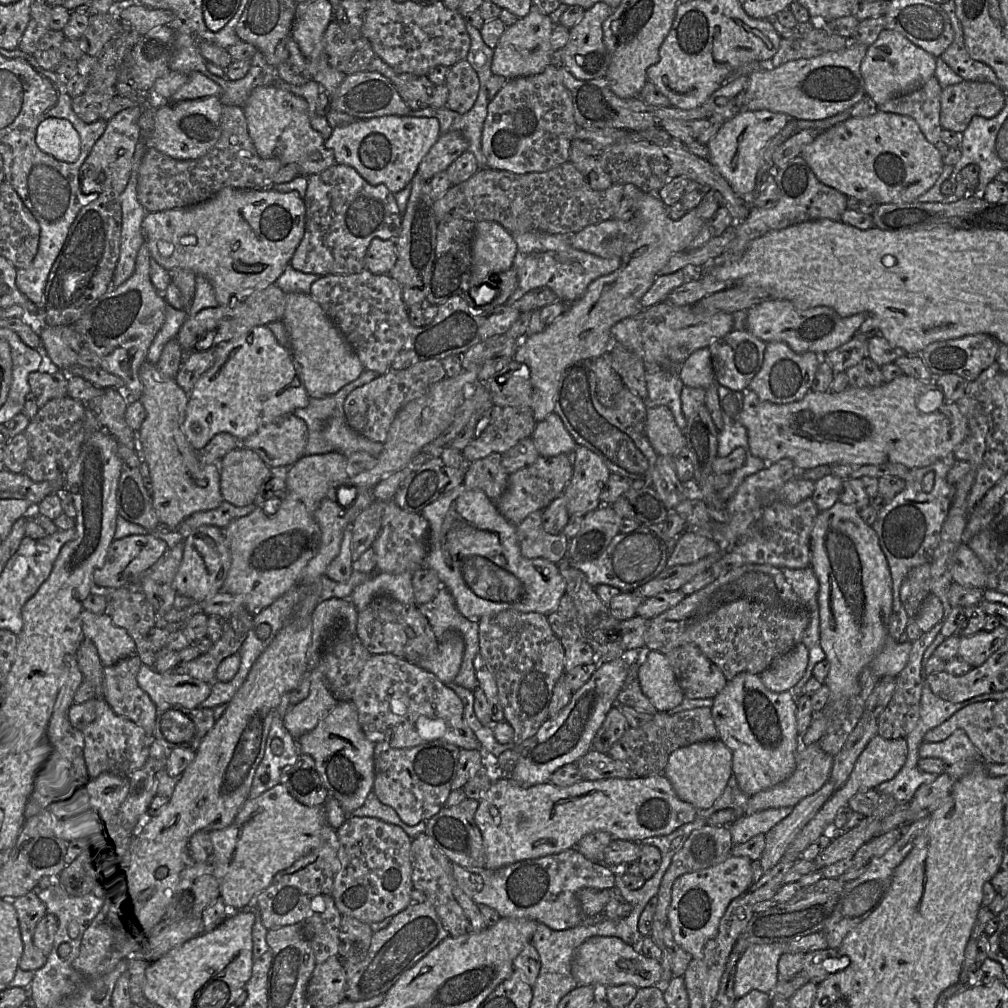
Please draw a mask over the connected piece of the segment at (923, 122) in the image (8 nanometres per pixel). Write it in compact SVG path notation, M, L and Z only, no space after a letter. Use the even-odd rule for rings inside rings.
M933 75L919 89L893 98L878 106L878 111L895 113L914 119L926 139L934 145L944 158L949 147L942 141L943 127L940 123L942 87Z

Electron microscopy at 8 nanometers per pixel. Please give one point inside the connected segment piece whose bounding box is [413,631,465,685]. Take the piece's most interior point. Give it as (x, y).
(445, 662)

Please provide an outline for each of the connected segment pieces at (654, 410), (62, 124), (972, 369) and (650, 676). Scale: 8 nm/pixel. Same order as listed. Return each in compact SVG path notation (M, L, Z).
M650 406L646 416L646 435L658 455L673 457L685 444L683 431L678 427L667 406Z
M48 118L40 123L35 142L43 153L60 162L73 163L80 154L79 134L65 119Z
M979 333L957 339L936 341L924 348L919 355L933 377L956 374L970 382L975 380L982 371L996 361L1000 345L996 338L988 334Z
M643 651L638 676L643 693L659 712L667 712L685 698L667 655L659 651Z

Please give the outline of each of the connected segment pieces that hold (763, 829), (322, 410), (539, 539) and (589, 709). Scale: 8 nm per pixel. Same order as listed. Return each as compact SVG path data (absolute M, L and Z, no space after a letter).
M793 807L770 808L739 817L728 825L734 845L742 844L758 834L766 835L776 824L786 818Z
M364 369L352 382L343 386L334 394L323 398L309 398L305 408L297 408L293 414L305 421L308 428L308 441L304 455L324 454L334 451L334 447L326 441L323 435L325 422L332 417L344 417L343 404L347 395L357 387L360 387L379 374Z
M543 510L529 514L516 525L521 554L526 558L544 558L557 564L566 557L569 540L562 532L547 533L542 525Z
M623 657L600 663L590 679L576 690L570 702L555 717L549 717L537 733L513 748L518 753L518 761L508 775L511 779L524 786L531 786L549 782L551 775L560 767L568 763L576 763L582 756L591 750L592 740L601 727L609 710L617 703L618 694L628 674L629 662Z

